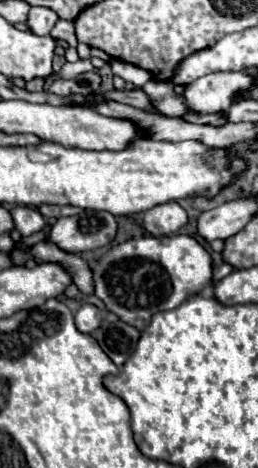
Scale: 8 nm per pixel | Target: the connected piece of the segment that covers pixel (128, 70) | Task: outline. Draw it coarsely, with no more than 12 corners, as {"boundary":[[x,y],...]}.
{"boundary":[[114,61],[112,73],[142,87],[150,73],[124,61]]}

